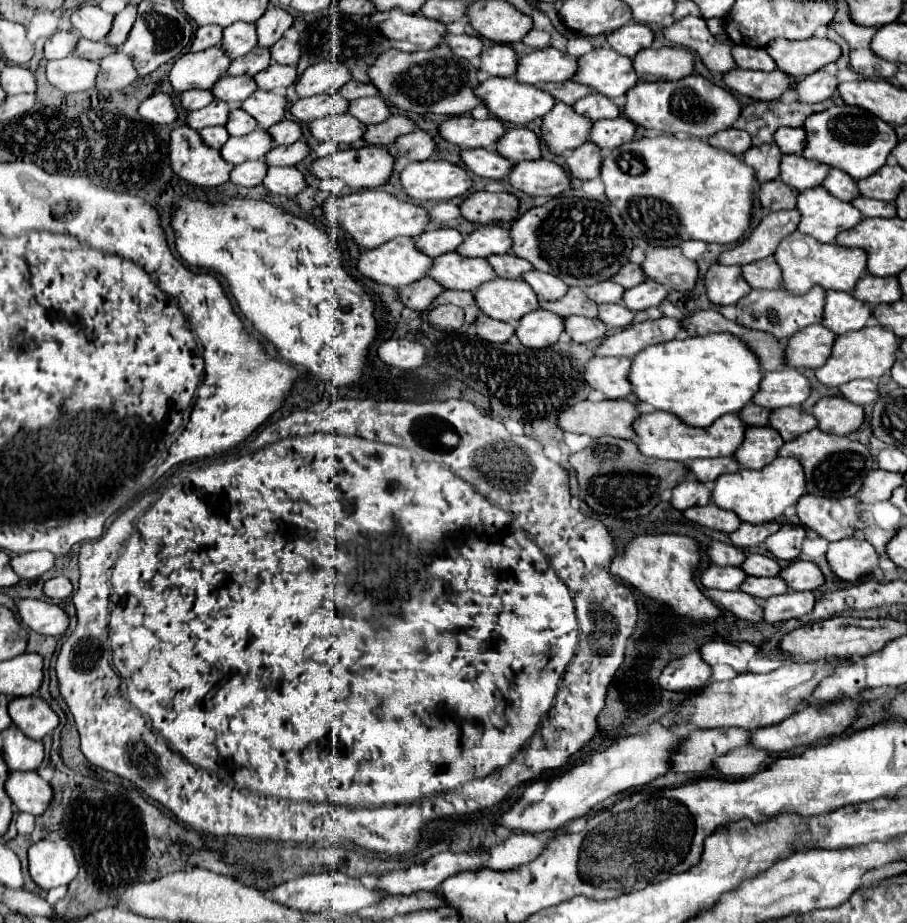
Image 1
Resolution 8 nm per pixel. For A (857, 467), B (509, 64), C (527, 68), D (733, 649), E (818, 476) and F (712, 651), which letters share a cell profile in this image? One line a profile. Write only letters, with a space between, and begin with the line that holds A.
A E
B
C
D F

